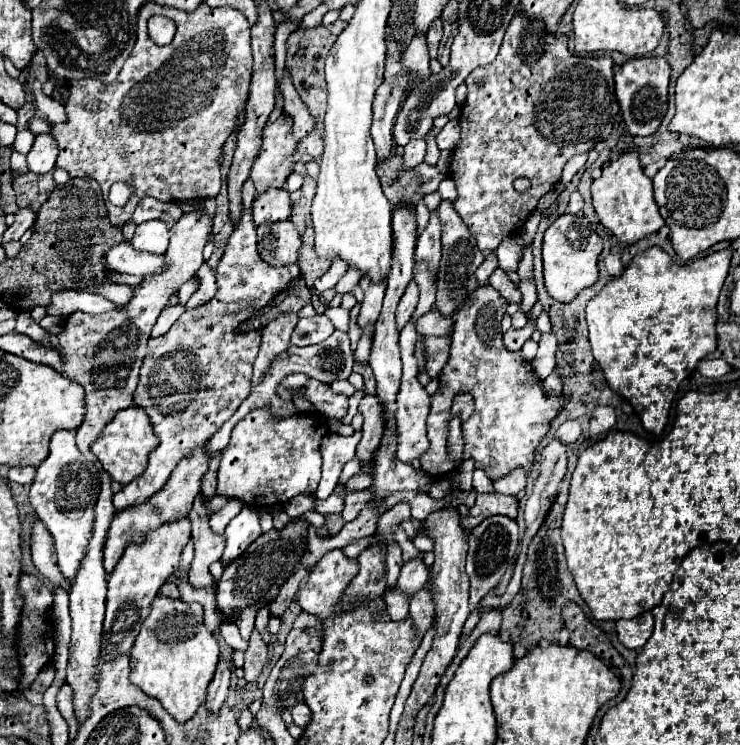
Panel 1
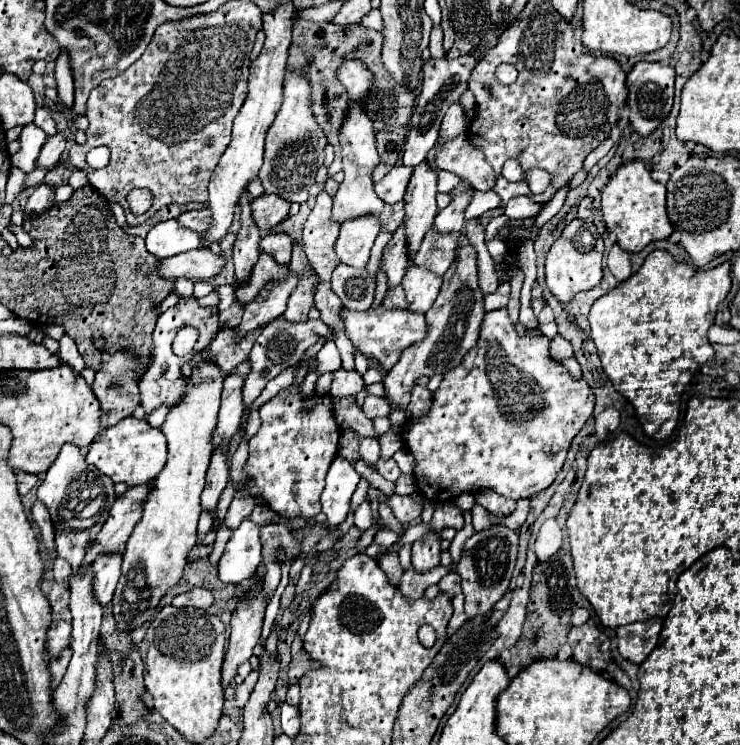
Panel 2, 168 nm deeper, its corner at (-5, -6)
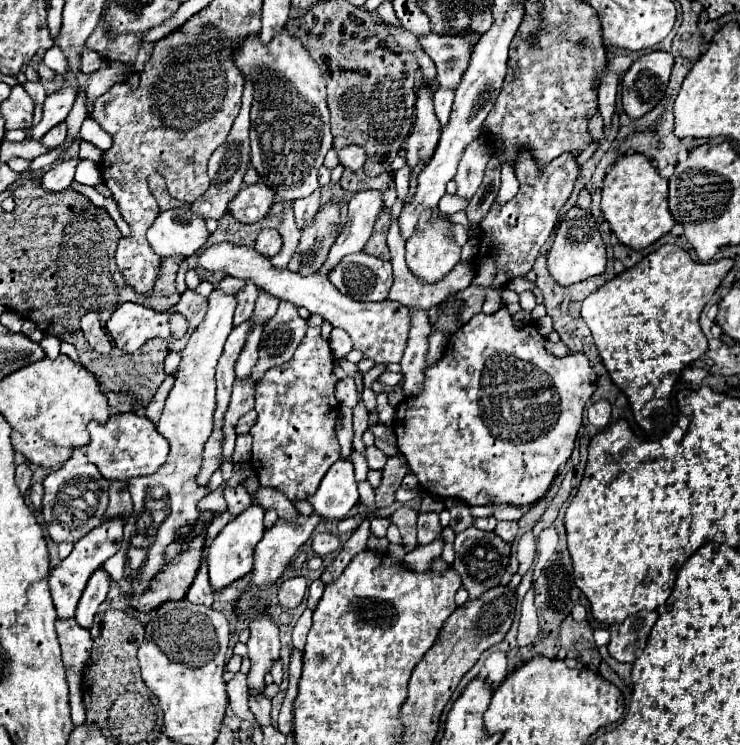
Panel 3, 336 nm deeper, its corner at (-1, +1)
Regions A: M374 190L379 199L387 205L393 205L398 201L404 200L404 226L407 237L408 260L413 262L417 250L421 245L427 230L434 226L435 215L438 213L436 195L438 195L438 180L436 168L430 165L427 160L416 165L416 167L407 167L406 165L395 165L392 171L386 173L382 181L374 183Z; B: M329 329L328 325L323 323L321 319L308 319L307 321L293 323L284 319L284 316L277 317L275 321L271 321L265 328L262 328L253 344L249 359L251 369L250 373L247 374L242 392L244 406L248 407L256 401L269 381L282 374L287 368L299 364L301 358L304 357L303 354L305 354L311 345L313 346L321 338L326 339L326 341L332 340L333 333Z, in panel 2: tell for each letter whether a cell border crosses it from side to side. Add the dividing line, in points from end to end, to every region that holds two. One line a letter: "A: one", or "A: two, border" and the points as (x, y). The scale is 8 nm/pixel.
A: two, border (413, 168), (405, 187), (404, 199)
B: one

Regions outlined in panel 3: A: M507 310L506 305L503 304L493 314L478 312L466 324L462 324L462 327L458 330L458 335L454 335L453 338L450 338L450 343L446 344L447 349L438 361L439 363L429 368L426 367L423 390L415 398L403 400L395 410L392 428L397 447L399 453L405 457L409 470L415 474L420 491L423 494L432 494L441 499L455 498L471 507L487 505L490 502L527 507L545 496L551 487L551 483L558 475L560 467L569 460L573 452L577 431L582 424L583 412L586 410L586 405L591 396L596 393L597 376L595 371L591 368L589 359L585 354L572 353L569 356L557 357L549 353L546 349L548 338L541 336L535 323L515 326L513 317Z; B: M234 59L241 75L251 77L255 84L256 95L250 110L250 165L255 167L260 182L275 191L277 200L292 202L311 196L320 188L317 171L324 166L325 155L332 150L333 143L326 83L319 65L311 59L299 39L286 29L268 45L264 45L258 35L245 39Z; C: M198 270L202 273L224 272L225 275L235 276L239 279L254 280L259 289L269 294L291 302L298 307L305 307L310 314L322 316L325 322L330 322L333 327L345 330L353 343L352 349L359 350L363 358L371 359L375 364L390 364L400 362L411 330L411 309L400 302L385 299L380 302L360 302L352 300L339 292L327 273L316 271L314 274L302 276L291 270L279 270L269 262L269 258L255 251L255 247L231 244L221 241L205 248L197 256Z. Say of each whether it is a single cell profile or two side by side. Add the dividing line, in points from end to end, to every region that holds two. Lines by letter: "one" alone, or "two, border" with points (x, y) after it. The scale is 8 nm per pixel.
A: one
B: one
C: one

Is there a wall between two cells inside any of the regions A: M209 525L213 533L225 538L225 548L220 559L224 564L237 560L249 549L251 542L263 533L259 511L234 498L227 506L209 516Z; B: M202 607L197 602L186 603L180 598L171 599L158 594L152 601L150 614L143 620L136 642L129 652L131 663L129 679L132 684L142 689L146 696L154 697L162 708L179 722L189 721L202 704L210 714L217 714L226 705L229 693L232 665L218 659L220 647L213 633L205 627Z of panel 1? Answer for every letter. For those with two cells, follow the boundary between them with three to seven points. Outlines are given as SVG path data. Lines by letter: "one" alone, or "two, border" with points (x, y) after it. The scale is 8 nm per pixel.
A: two, border (245, 504), (227, 523), (222, 533), (223, 535)
B: two, border (219, 660), (213, 677), (207, 685), (205, 701), (202, 703)

